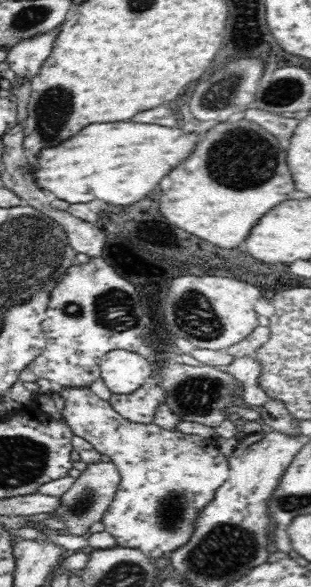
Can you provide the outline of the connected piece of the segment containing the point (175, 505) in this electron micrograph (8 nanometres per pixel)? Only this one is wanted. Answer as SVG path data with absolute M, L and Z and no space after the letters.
M63 387L57 392L49 390L45 395L51 398L53 395L59 395L63 399L62 417L73 436L85 439L99 453L109 455L110 461L119 470L120 483L117 493L102 519L104 530L115 541L115 547L139 549L149 558L158 558L162 557L163 553L173 552L191 541L197 529L199 513L213 501L215 491L228 478L229 460L221 453L217 437L201 437L191 433L187 435L176 429L163 428L155 422L135 423L121 418L107 400L93 394L89 387Z

